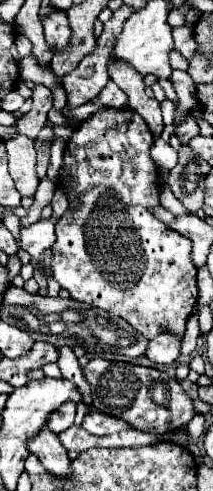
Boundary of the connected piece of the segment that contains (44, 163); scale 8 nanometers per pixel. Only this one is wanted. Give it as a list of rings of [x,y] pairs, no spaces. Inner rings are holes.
[[[35,140],[35,148],[37,148],[37,176],[39,178],[45,178],[45,174],[47,174],[49,144],[51,142],[39,142],[39,140]]]

